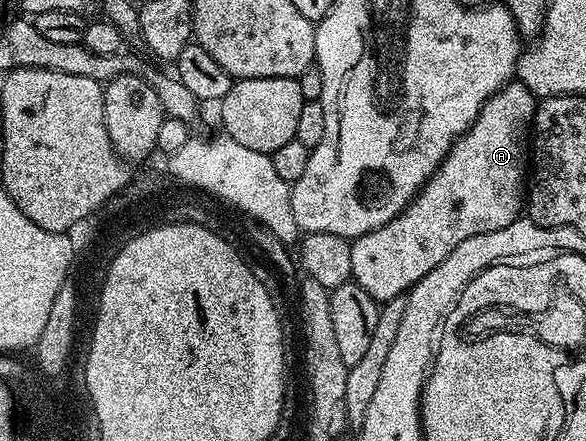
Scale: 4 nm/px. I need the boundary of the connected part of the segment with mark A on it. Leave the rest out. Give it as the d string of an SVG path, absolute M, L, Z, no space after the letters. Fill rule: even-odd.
M511 80L497 90L482 106L478 119L455 140L446 159L422 185L418 195L398 213L398 217L350 242L352 281L379 304L401 298L417 282L424 280L424 276L428 276L428 272L432 272L432 268L436 268L436 264L440 264L456 244L468 240L468 236L496 232L496 228L512 224L512 220L523 213L524 195L528 190L528 143L532 138L535 105L534 94L528 92L523 82Z

